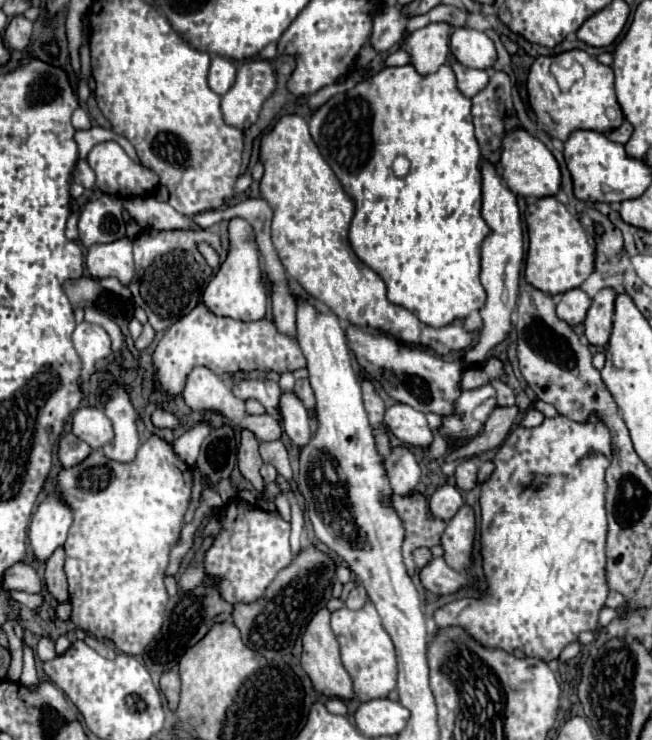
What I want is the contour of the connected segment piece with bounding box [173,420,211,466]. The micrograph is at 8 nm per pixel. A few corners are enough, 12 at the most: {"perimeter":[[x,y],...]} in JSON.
{"perimeter":[[207,420],[193,424],[173,442],[189,466],[197,460],[201,442],[211,432]]}

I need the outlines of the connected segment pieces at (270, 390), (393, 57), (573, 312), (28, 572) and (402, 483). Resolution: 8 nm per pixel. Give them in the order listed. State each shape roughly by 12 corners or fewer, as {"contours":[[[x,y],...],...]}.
{"contours":[[[241,380],[233,394],[257,398],[267,414],[281,420],[283,390],[271,380]],[[403,48],[389,54],[389,66],[403,66],[411,60]],[[581,288],[559,298],[557,316],[569,326],[585,320],[591,298]],[[23,562],[7,570],[5,590],[41,592],[37,570]],[[395,446],[385,470],[395,494],[411,494],[421,478],[415,454]]]}

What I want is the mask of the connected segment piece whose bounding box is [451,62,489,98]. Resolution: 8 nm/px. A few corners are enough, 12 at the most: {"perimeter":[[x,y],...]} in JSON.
{"perimeter":[[451,62],[457,88],[473,98],[489,84],[485,70]]}

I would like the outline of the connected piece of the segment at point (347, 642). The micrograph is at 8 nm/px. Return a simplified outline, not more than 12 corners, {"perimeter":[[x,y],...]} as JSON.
{"perimeter":[[375,606],[331,614],[355,700],[397,686],[393,642]]}

